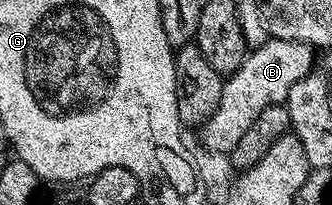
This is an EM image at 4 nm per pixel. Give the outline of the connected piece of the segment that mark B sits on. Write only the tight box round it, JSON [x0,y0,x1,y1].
[201,37,316,154]

